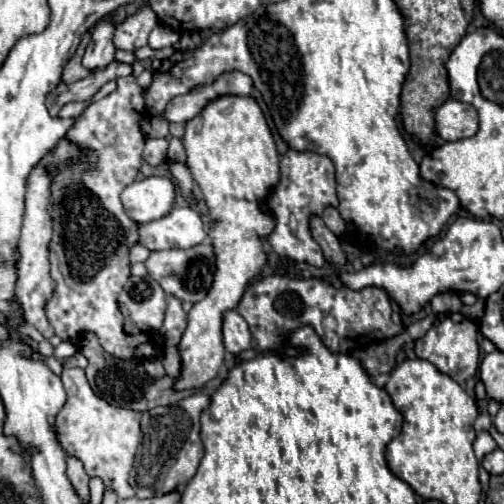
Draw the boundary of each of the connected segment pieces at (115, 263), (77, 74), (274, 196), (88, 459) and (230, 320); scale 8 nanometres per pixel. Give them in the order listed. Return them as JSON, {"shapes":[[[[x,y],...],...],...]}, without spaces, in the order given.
{"shapes":[[[[133,75],[119,77],[117,89],[109,93],[105,99],[89,105],[89,109],[77,117],[77,123],[67,133],[67,139],[79,143],[85,149],[91,149],[93,153],[83,157],[81,163],[67,167],[55,175],[55,183],[51,187],[51,219],[53,219],[53,239],[51,239],[51,275],[57,283],[51,301],[47,303],[47,315],[51,325],[55,327],[55,333],[77,345],[77,335],[85,331],[93,331],[97,335],[103,349],[119,359],[153,359],[161,357],[163,353],[163,341],[155,333],[137,333],[129,335],[123,329],[123,315],[117,307],[117,297],[123,289],[123,283],[127,283],[131,275],[131,263],[129,263],[129,249],[139,241],[139,225],[127,217],[123,205],[121,205],[121,193],[123,189],[135,181],[139,169],[141,169],[141,153],[145,145],[145,135],[141,133],[141,121],[143,121],[143,107],[145,97],[143,89],[137,85],[137,79]]],[[[83,33],[83,35],[81,35],[81,43],[79,43],[75,55],[73,55],[73,57],[69,59],[69,63],[65,65],[63,77],[61,77],[65,83],[75,83],[75,81],[87,77],[87,71],[83,71],[83,65],[81,65],[81,57],[83,57],[83,51],[85,51],[85,47],[87,47],[87,43],[89,43],[89,37],[91,37],[89,33]]],[[[287,151],[281,159],[281,179],[273,193],[265,199],[263,207],[277,219],[273,233],[269,235],[269,245],[285,259],[295,263],[307,263],[313,267],[323,267],[325,259],[321,247],[309,233],[309,217],[313,213],[323,213],[325,207],[337,207],[339,199],[335,193],[335,167],[331,159],[325,155],[317,155],[313,151],[297,153]]],[[[63,369],[61,381],[67,389],[67,403],[55,417],[61,447],[83,461],[89,477],[101,477],[105,487],[111,487],[119,499],[135,497],[129,485],[129,471],[133,467],[135,451],[141,441],[141,413],[125,407],[115,407],[97,397],[85,377],[83,369]]],[[[237,311],[225,313],[223,341],[225,341],[225,349],[233,355],[239,355],[241,351],[247,351],[253,345],[253,337],[247,327],[247,321]]]]}

